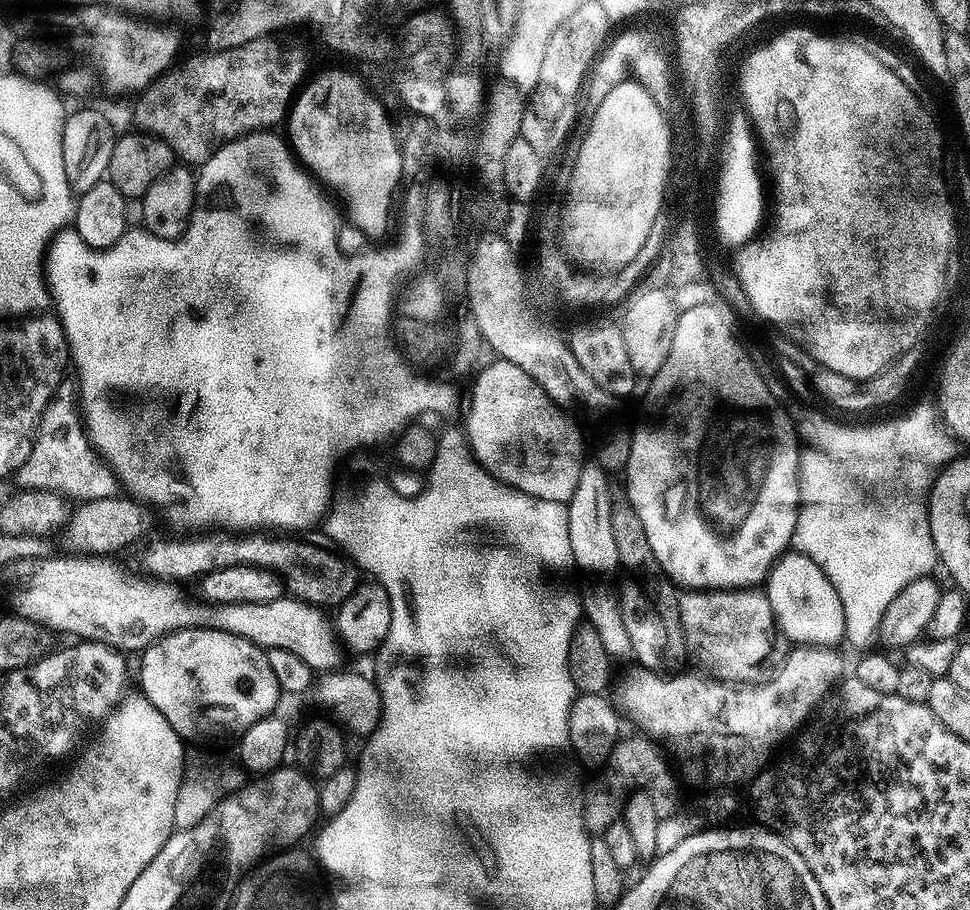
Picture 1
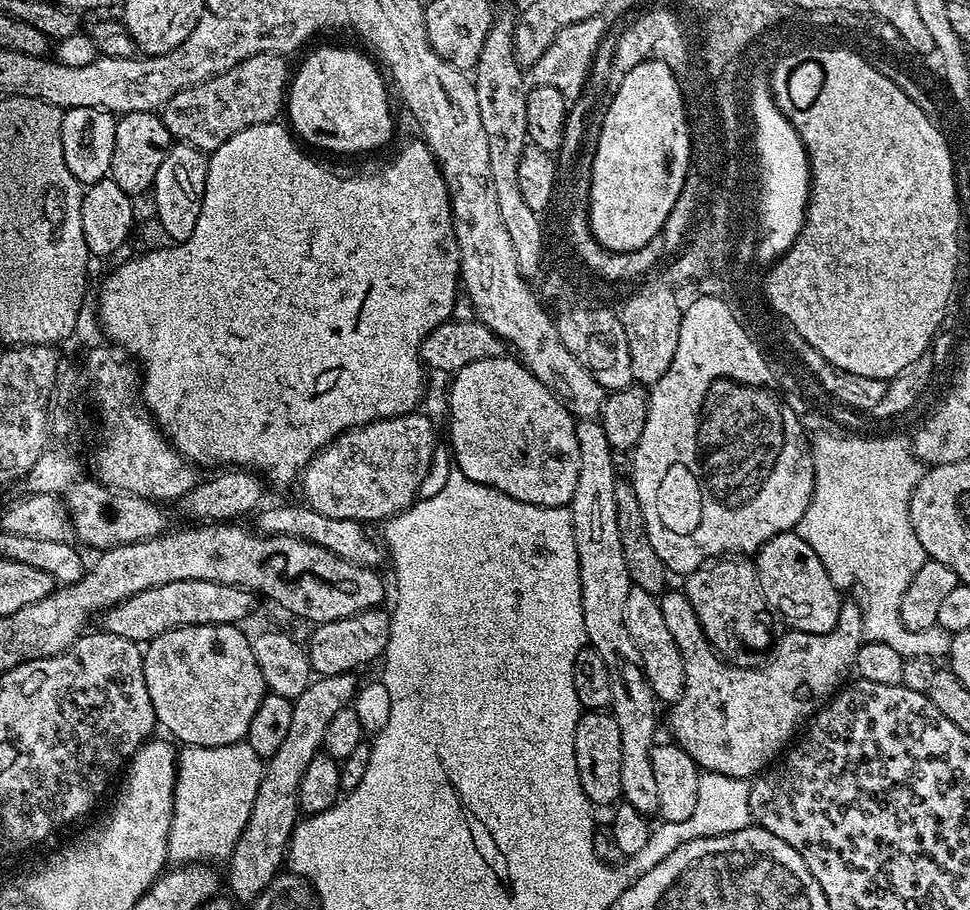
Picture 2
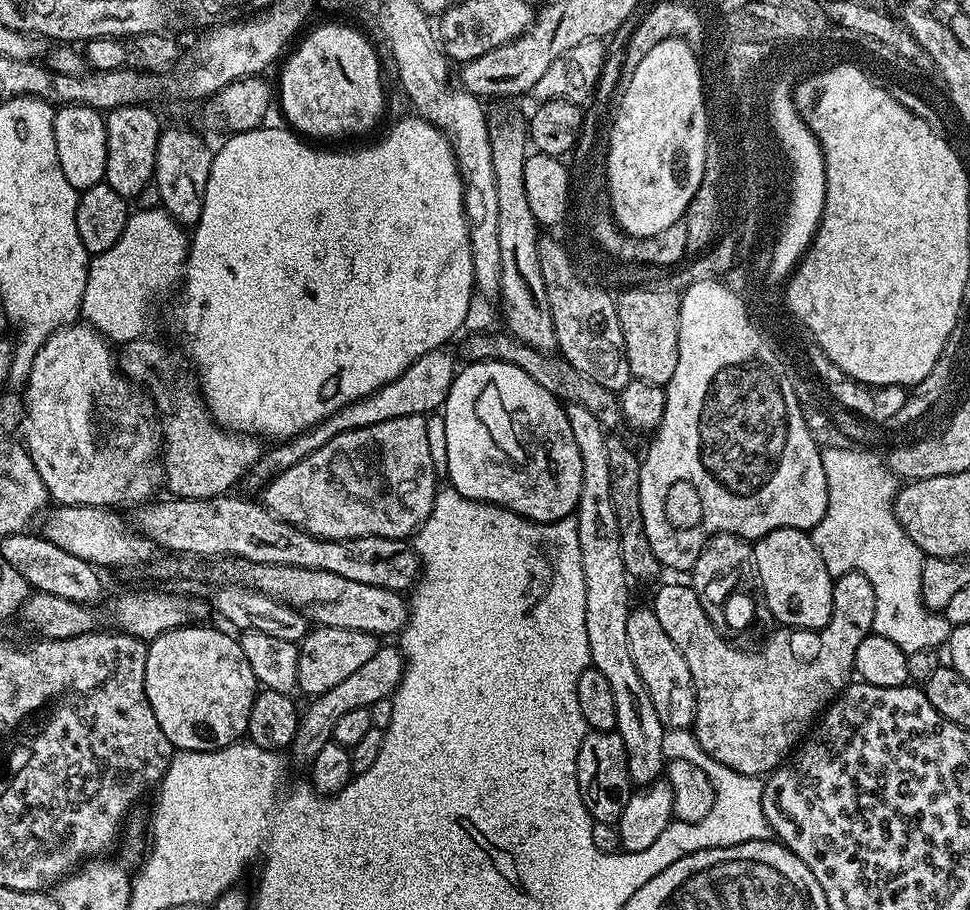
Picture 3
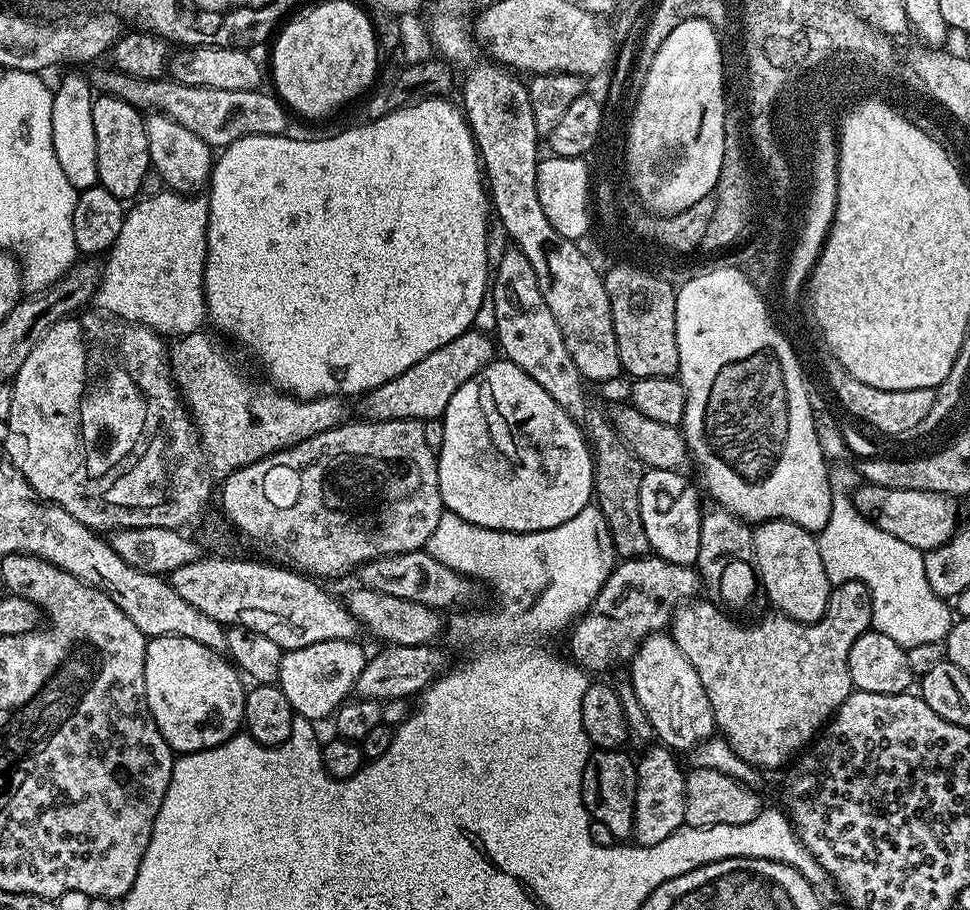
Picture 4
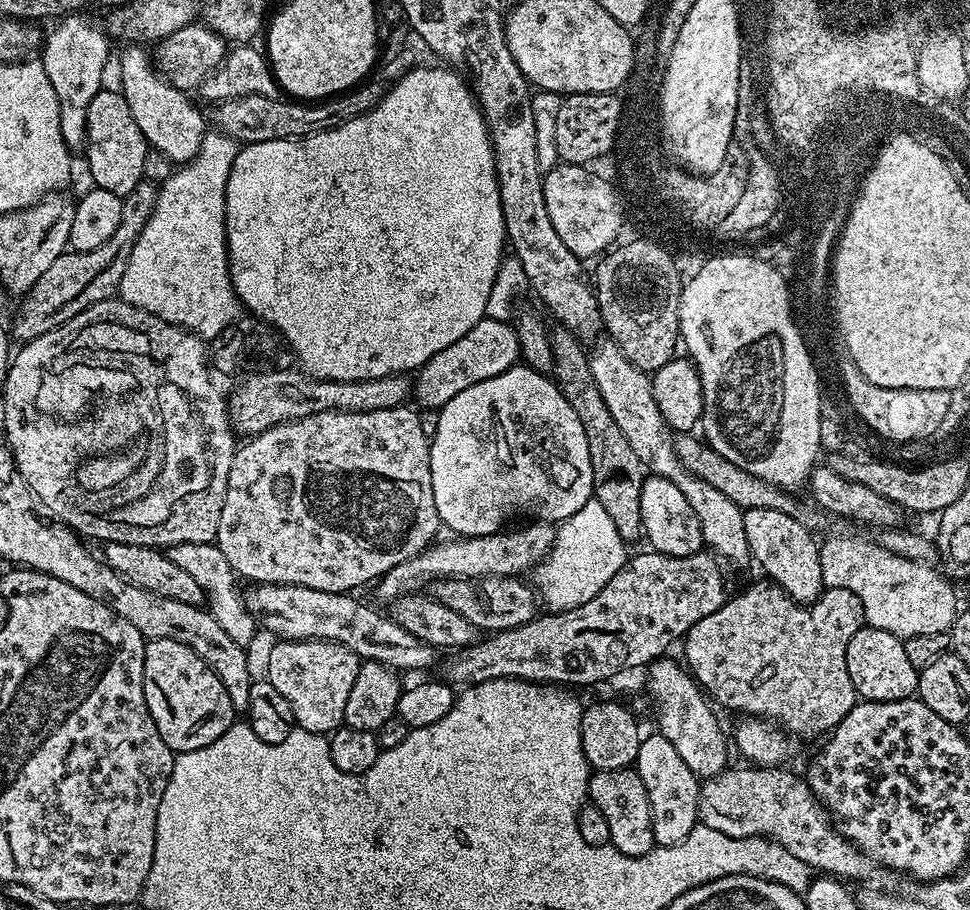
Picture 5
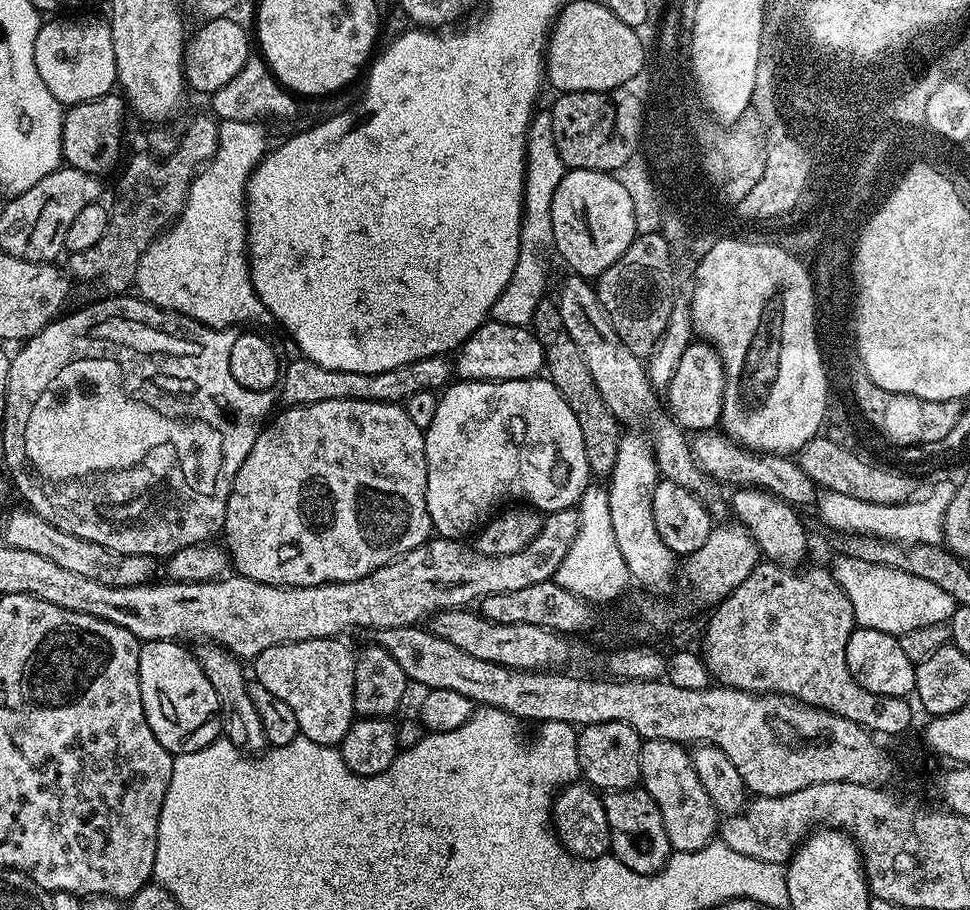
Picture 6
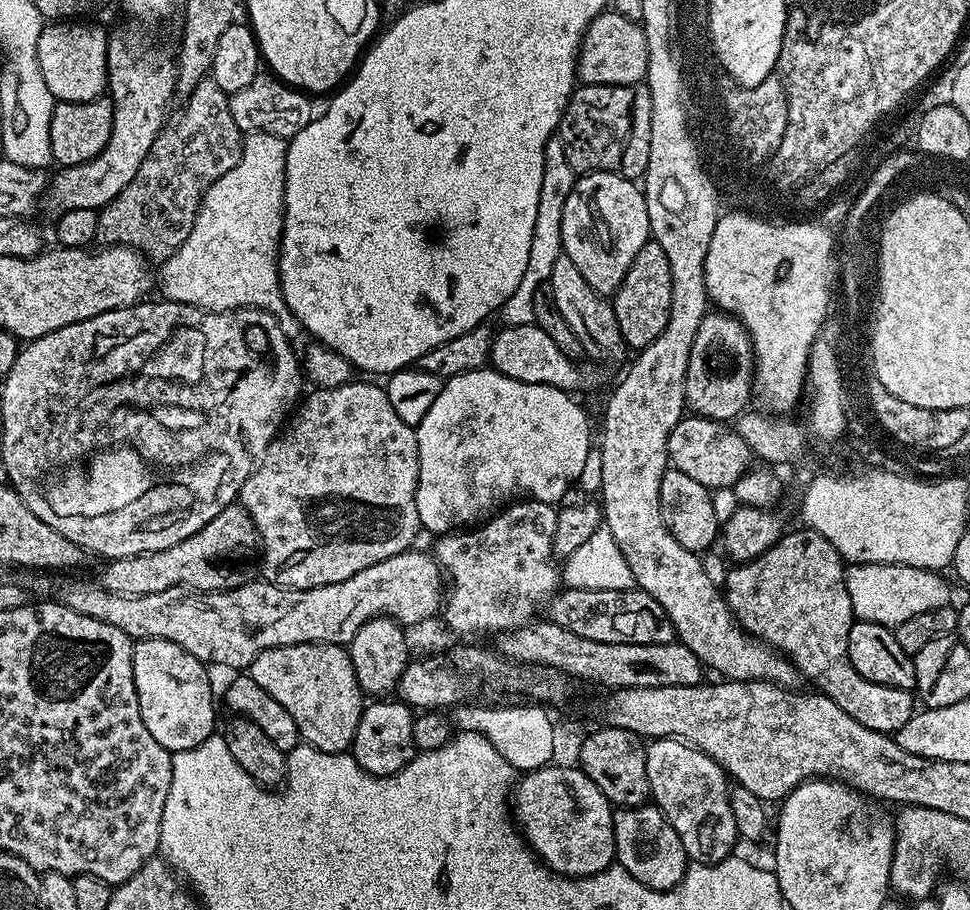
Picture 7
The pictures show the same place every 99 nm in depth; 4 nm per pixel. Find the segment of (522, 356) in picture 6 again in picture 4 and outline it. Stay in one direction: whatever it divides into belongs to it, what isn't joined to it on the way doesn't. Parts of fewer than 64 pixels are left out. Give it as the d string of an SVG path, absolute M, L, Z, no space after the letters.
M469 330L458 334L454 342L446 342L446 346L438 346L434 354L426 354L422 362L414 362L410 370L402 370L398 378L390 378L390 382L382 382L374 391L367 393L359 401L359 415L366 420L426 420L441 419L454 394L474 378L487 365L492 363L498 348L493 337L484 332Z

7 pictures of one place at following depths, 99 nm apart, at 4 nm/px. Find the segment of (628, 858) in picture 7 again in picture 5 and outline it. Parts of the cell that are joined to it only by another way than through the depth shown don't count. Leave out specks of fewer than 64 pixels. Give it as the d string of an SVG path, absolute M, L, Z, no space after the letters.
M635 767L593 771L588 777L588 800L591 807L602 810L610 830L608 843L613 848L627 856L641 856L657 847L654 826L650 826L650 802L646 798L646 786L642 786L642 778Z

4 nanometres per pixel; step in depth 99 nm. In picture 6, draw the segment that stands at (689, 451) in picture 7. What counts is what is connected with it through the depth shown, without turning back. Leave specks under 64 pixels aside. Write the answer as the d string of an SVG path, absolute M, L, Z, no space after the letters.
M723 431L698 432L691 437L692 457L706 475L713 480L720 481L721 485L741 486L744 488L760 488L772 492L778 498L785 500L793 506L808 504L817 499L818 487L802 469L788 456L777 456L754 452L751 448L745 448L725 436Z

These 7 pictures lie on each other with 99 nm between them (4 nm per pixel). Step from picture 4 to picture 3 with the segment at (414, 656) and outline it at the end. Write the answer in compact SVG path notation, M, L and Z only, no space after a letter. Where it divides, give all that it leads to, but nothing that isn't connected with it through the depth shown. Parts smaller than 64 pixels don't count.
M382 646L359 670L354 670L354 674L347 676L343 682L338 682L338 686L326 690L326 694L315 697L309 703L312 705L308 709L305 707L300 713L298 730L290 745L293 762L304 766L311 765L314 754L318 754L322 746L333 743L332 731L334 726L338 726L338 718L343 718L349 710L371 708L374 702L382 702L396 693L397 686L402 682L405 663L399 647Z

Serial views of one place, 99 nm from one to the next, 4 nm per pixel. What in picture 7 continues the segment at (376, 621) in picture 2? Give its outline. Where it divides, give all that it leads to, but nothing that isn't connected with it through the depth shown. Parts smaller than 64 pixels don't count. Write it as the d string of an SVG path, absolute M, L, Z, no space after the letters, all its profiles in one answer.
M291 644L285 648L262 650L262 654L254 658L250 674L254 682L270 694L270 698L286 706L287 712L294 717L303 743L312 744L323 752L348 752L351 749L354 730L358 730L358 722L364 713L366 697L358 686L347 647L338 644Z

